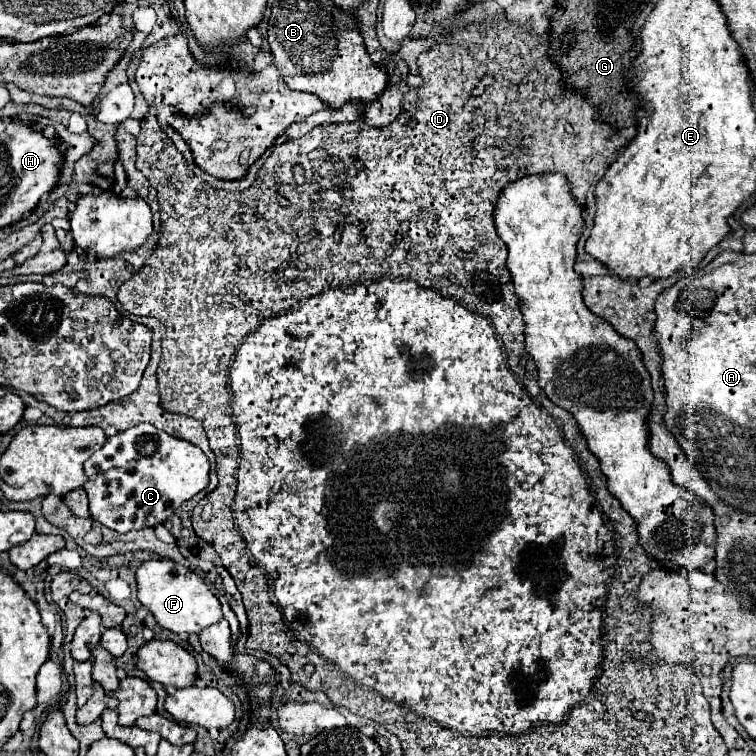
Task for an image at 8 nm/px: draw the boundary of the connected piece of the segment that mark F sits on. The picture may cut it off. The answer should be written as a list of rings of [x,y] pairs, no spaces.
[[[147,560],[135,572],[137,598],[151,610],[157,624],[177,634],[199,634],[203,628],[223,618],[221,604],[199,574],[191,568],[175,564],[173,560]]]

